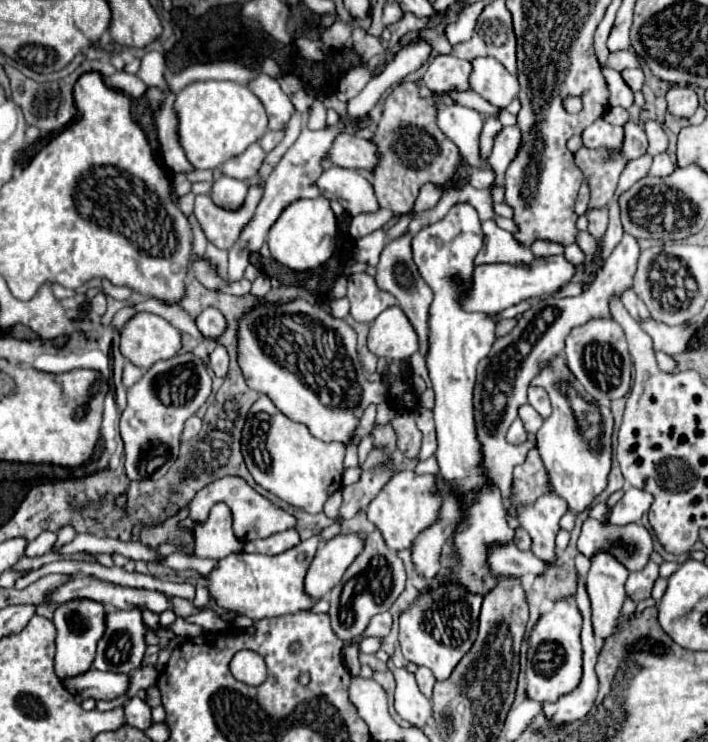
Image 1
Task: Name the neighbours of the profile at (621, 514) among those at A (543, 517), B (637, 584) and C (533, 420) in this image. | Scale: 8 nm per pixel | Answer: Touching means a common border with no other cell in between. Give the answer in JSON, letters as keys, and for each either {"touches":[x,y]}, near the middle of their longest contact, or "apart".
{"A":"apart","B":"apart","C":"apart"}

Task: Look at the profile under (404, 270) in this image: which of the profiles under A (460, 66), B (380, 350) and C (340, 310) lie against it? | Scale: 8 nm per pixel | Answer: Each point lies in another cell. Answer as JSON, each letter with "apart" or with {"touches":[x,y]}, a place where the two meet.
{"A":"apart","B":{"touches":[411,325]},"C":"apart"}

